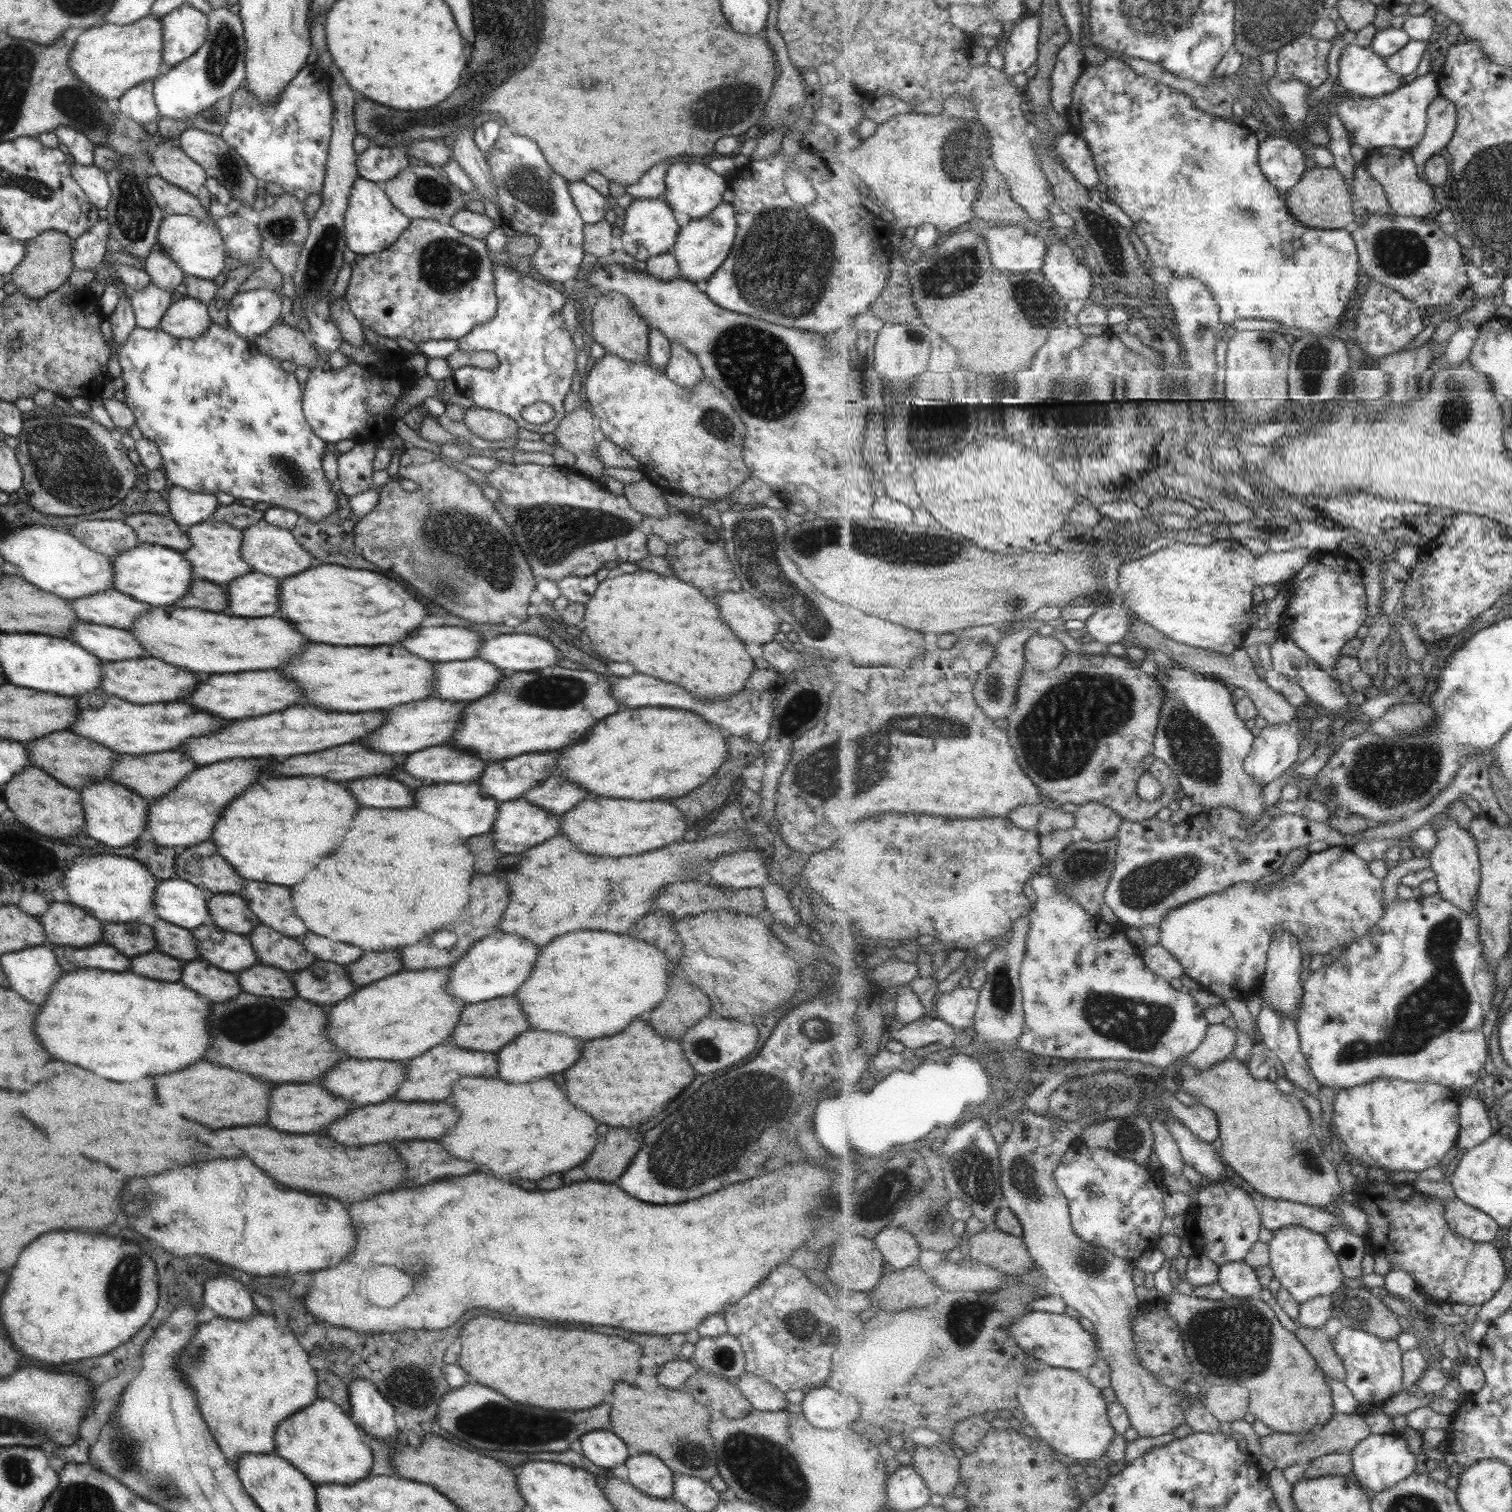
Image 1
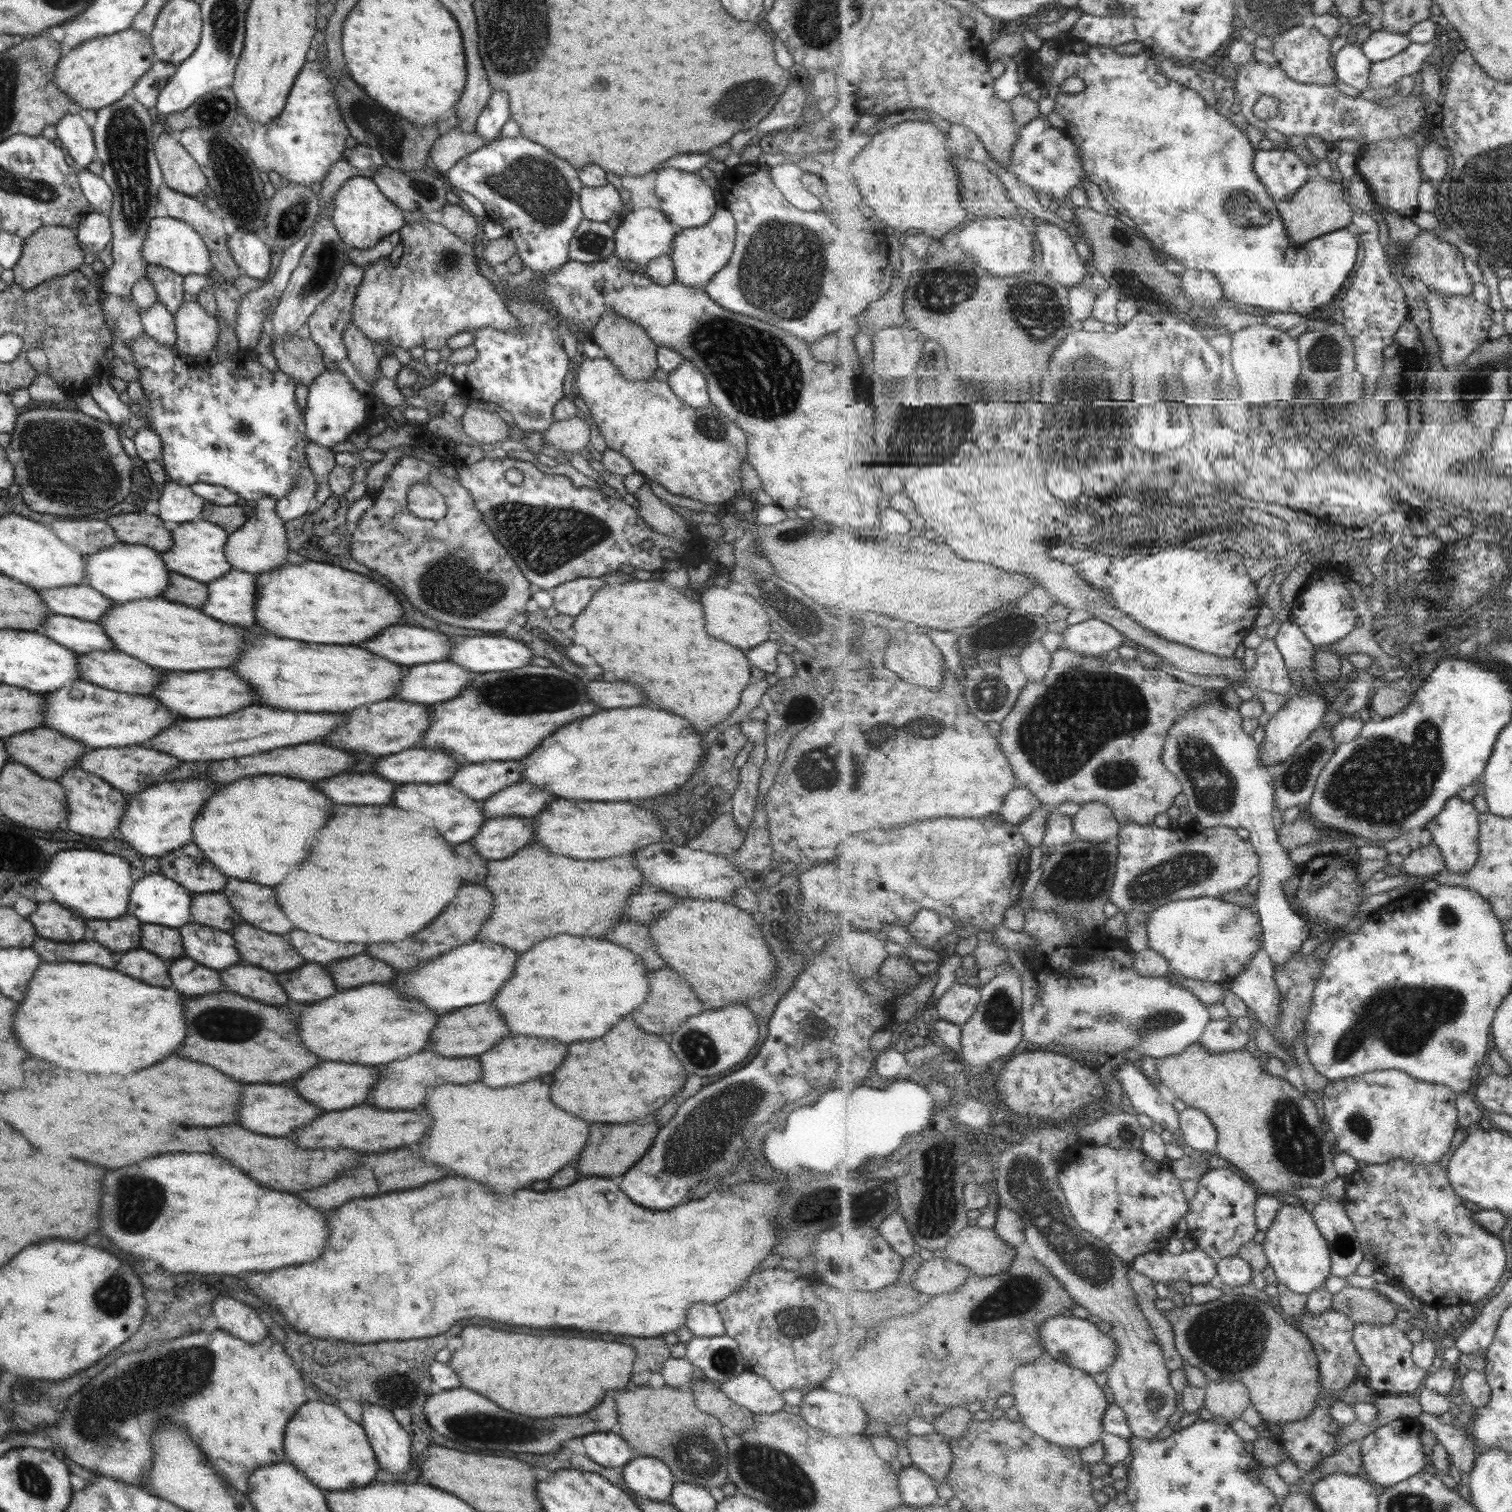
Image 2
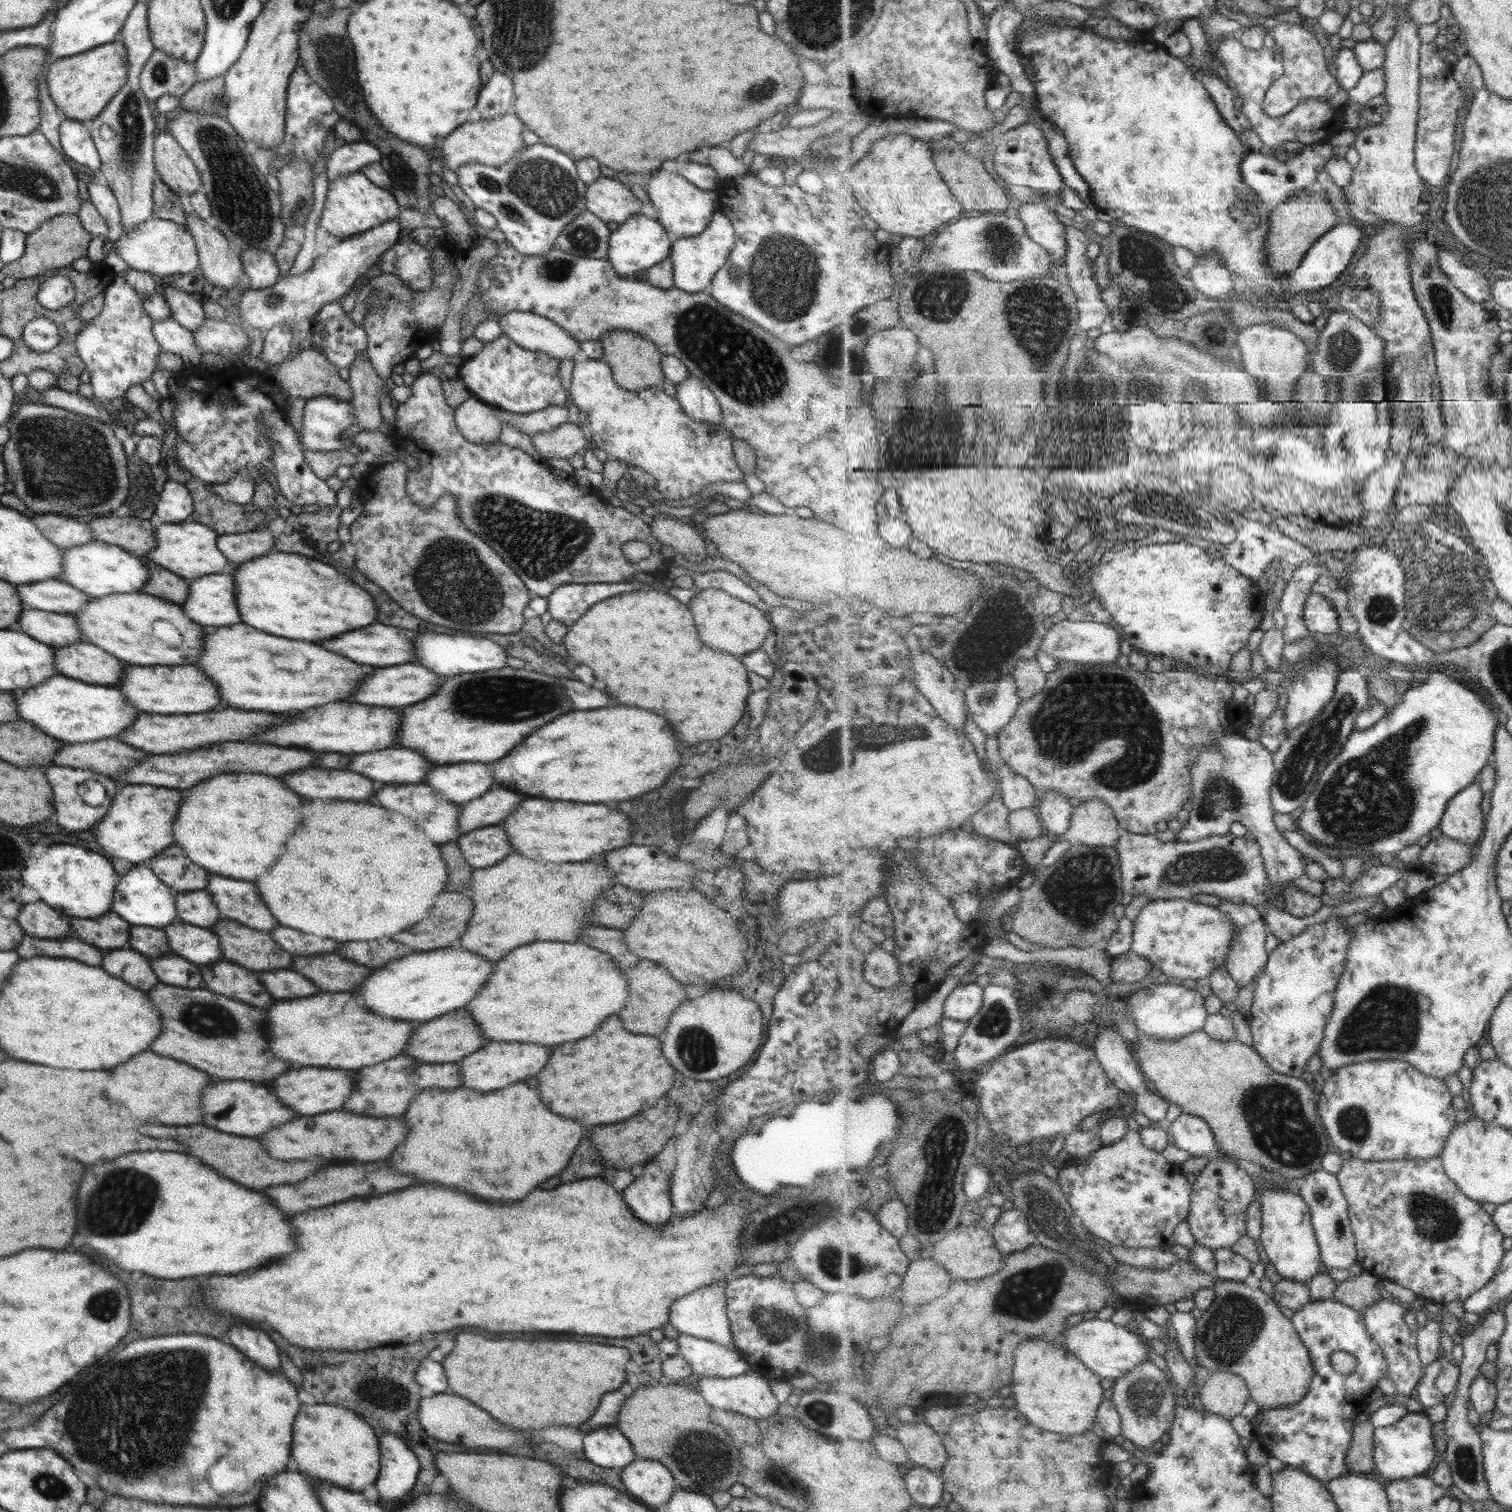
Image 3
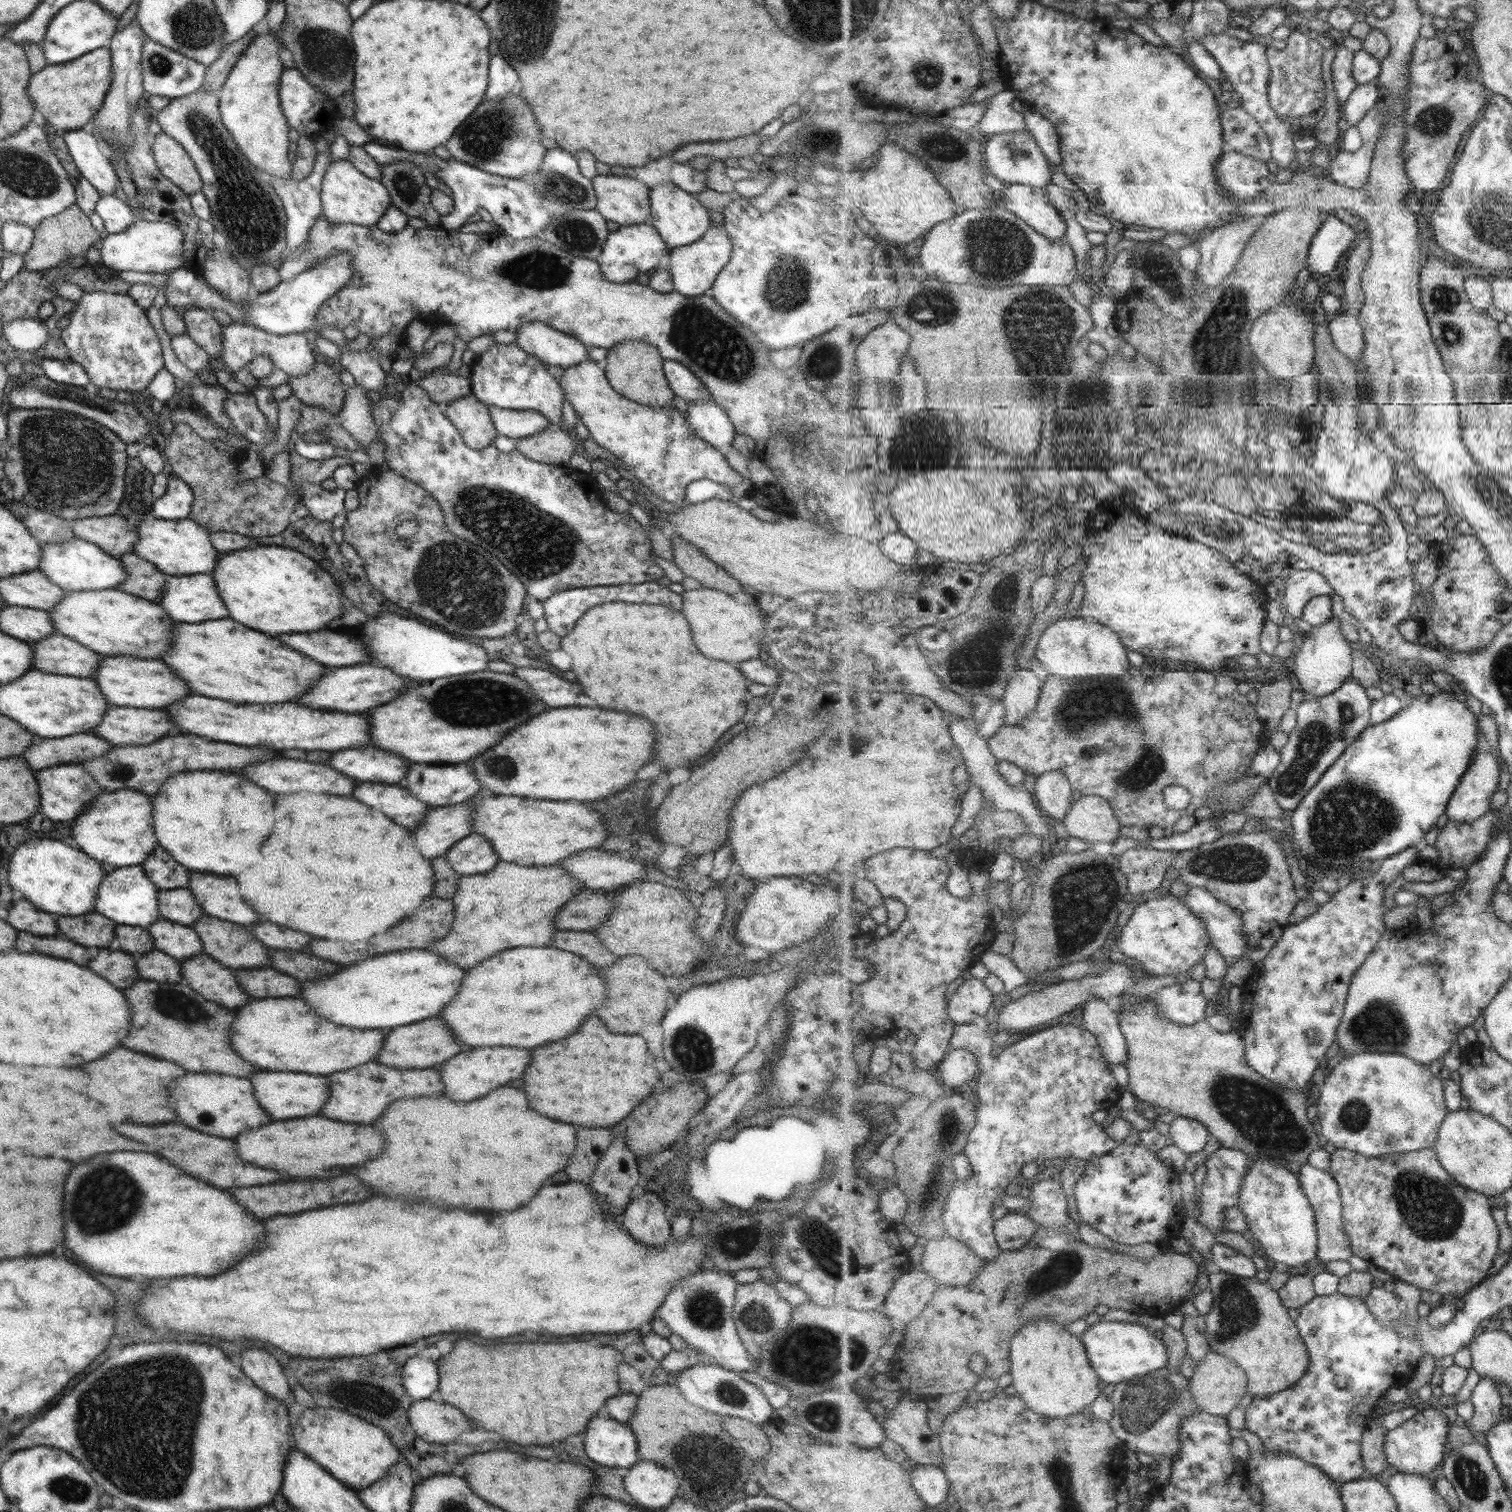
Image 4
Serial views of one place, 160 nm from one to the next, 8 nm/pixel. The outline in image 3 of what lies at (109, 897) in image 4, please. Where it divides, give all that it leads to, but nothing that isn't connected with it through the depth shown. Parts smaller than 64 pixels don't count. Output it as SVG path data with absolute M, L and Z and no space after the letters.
M137 863L118 880L111 910L125 922L135 926L162 929L177 920L175 912L176 892L163 884L154 872L141 863Z

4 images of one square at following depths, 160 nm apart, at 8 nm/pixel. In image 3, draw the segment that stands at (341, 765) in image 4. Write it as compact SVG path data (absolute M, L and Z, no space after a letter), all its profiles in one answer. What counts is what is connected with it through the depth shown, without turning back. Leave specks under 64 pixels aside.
M387 748L353 756L349 770L383 784L423 783L433 764L405 748Z

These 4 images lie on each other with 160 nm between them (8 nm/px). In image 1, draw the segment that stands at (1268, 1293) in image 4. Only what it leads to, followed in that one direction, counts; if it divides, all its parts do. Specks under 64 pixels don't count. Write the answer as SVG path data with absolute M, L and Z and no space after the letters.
M1169 1294L1165 1296L1164 1305L1166 1309L1178 1320L1180 1329L1182 1330L1184 1347L1186 1348L1187 1356L1190 1358L1191 1364L1194 1366L1194 1370L1202 1374L1206 1379L1206 1382L1211 1385L1227 1385L1235 1384L1241 1385L1250 1390L1250 1412L1264 1423L1266 1426L1270 1427L1271 1430L1277 1433L1287 1433L1287 1434L1303 1434L1308 1433L1315 1427L1322 1427L1327 1424L1337 1413L1334 1407L1334 1394L1331 1385L1327 1382L1327 1374L1324 1372L1322 1367L1318 1365L1316 1358L1307 1350L1307 1347L1298 1339L1297 1334L1293 1334L1277 1318L1275 1310L1260 1298L1252 1297L1233 1297L1227 1296L1225 1299L1218 1301L1207 1300L1201 1297L1196 1297L1195 1295L1187 1294Z

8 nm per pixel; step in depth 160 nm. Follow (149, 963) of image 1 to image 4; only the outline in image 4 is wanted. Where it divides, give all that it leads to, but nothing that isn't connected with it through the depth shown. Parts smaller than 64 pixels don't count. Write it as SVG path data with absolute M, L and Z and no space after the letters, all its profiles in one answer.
M115 947L99 949L98 952L99 954L88 962L89 970L110 982L115 988L121 991L142 980L136 971L135 956Z

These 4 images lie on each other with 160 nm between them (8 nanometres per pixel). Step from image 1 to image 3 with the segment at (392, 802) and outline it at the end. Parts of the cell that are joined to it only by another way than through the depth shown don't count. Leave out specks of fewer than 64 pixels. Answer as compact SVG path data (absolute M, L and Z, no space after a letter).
M301 770L299 774L287 774L281 778L295 794L305 796L305 798L327 798L327 800L359 800L367 802L373 796L373 782L369 778L363 778L359 774L347 772L347 770Z

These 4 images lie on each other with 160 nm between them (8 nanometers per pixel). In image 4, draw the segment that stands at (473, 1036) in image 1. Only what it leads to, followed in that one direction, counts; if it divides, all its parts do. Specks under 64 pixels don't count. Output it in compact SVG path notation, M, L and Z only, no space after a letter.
M429 1018L411 1026L397 1026L393 1032L389 1032L385 1036L383 1050L379 1050L377 1064L397 1067L401 1070L436 1068L451 1056L459 1054L459 1050L461 1050L461 1044L455 1040L451 1030L439 1018Z

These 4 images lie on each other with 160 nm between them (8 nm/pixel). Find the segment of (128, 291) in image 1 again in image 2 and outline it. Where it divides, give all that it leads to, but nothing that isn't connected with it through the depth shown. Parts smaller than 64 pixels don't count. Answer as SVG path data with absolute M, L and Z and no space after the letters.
M159 301L140 309L142 332L164 345L173 346L176 337L173 316Z

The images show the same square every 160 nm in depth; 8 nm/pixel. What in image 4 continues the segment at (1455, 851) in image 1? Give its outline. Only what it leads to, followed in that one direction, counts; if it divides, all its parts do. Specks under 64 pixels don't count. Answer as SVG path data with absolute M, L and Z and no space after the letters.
M1480 733L1480 742L1482 744L1476 750L1474 762L1455 789L1454 796L1450 798L1446 815L1454 822L1475 822L1483 815L1487 815L1491 810L1491 798L1499 790L1499 779L1503 778L1504 762L1501 756L1497 756L1490 750L1490 746L1484 744L1482 733Z

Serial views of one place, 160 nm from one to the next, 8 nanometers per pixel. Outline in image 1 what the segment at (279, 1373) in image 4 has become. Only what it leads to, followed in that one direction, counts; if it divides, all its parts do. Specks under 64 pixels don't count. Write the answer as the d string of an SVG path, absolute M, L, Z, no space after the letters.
M215 1274L203 1284L202 1304L216 1315L230 1319L246 1319L255 1310L247 1290L233 1278Z

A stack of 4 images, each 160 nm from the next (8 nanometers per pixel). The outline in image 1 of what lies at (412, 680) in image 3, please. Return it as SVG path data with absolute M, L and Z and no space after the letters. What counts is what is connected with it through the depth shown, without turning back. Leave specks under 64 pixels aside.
M473 658L467 661L443 662L435 666L433 696L469 703L487 696L502 675L500 668Z

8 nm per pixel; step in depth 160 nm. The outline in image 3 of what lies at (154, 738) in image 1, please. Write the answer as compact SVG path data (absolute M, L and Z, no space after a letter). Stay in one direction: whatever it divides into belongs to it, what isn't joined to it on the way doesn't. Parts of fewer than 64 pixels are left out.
M56 674L39 686L23 689L23 696L17 698L17 714L43 734L63 743L77 744L117 738L141 712L115 687L92 685Z

